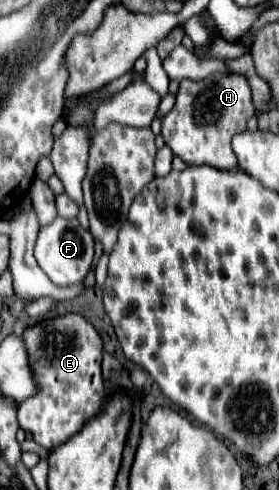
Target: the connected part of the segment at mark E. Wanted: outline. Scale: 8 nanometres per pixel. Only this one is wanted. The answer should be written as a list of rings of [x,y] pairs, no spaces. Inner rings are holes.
[[[66,314],[28,328],[24,332],[24,344],[40,388],[34,398],[28,398],[28,402],[18,406],[18,422],[40,446],[52,450],[74,436],[104,404],[100,370],[102,340],[88,320],[78,314]]]

